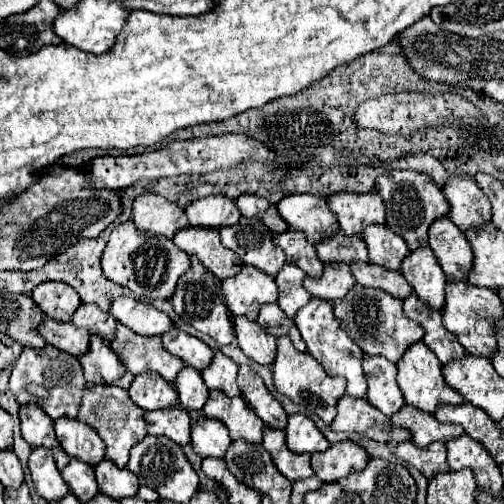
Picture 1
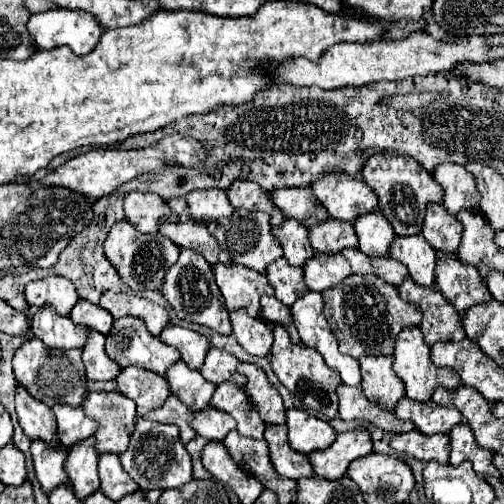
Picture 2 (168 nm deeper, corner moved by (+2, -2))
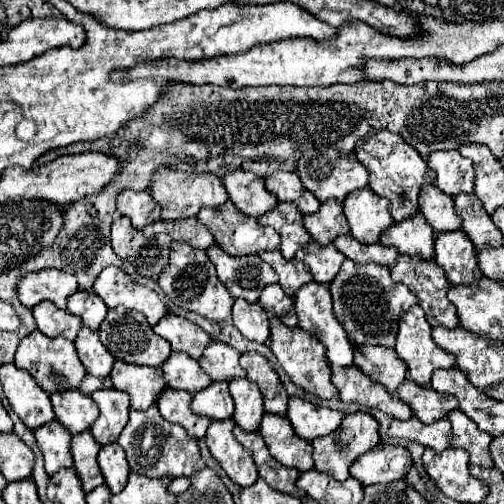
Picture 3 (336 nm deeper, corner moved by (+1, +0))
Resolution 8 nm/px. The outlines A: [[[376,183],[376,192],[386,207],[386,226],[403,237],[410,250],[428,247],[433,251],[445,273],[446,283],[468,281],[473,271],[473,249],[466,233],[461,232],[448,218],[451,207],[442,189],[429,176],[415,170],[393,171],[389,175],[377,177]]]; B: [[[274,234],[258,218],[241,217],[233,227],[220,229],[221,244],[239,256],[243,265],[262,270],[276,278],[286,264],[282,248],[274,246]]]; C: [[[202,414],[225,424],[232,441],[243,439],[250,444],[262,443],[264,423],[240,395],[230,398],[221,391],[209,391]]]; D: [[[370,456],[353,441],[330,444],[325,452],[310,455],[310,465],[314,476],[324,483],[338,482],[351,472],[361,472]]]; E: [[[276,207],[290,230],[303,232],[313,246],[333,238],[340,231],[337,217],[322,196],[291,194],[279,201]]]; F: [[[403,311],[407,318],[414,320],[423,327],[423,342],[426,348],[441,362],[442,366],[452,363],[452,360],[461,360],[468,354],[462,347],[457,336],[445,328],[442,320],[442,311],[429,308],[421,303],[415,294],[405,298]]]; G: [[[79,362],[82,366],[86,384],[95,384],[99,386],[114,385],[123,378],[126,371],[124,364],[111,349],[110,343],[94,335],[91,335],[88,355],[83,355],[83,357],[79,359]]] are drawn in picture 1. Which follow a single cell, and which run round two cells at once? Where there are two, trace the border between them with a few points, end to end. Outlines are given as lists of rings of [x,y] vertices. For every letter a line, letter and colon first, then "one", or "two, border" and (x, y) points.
A: two, border (447, 217), (438, 218), (428, 228), (428, 246)
B: one
C: one
D: one
E: one
F: one
G: one

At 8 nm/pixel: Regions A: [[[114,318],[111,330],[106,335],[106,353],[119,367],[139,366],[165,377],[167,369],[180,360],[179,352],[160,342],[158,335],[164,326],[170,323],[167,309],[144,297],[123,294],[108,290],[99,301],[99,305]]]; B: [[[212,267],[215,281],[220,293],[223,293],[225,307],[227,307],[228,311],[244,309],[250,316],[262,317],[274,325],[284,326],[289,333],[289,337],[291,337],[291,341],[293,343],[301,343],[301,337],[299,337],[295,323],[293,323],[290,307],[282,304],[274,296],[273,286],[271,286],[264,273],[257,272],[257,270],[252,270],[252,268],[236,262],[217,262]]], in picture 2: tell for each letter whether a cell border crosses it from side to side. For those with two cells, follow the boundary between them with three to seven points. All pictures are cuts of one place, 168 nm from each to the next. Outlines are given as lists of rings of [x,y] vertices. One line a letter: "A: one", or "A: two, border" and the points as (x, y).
A: two, border (114, 319), (124, 315), (133, 315), (157, 337)
B: two, border (273, 295), (265, 294), (259, 300), (260, 316)

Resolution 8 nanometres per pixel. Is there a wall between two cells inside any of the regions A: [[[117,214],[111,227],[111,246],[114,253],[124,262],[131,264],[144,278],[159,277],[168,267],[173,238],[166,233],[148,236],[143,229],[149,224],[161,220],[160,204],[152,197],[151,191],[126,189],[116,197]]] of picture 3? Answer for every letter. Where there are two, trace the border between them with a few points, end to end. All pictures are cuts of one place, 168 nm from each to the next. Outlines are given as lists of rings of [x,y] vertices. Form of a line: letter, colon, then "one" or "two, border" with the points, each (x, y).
A: two, border (117, 215), (124, 215), (137, 230), (142, 231)

